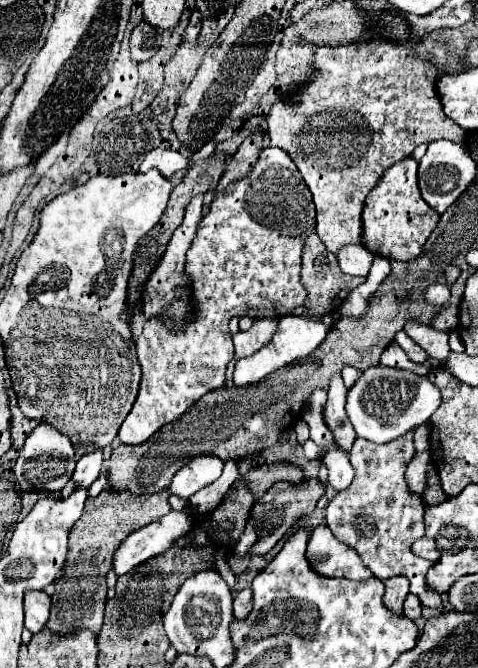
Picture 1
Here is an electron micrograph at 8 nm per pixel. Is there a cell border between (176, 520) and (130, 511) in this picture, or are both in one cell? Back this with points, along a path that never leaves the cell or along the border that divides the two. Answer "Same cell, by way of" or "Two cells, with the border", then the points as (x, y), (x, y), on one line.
Two cells, with the border (116, 548), (131, 531), (143, 528), (145, 525), (153, 523), (153, 521), (158, 521), (172, 510)

